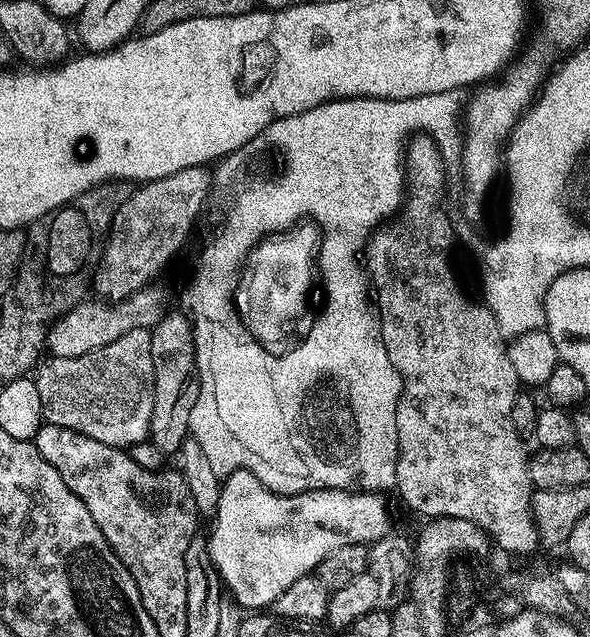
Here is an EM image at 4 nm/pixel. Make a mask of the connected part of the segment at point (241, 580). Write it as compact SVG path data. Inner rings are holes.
M233 471L232 474L225 476L222 492L220 493L220 505L216 509L212 526L208 531L208 542L210 544L210 556L214 562L214 567L218 570L219 578L224 582L225 588L232 594L243 609L266 609L269 608L278 597L298 578L304 578L311 574L328 557L328 553L336 553L340 545L356 545L365 543L373 545L384 536L391 534L390 511L386 508L386 503L381 499L380 494L370 489L339 489L337 487L326 487L323 491L301 491L298 495L280 495L278 492L268 489L251 471Z

